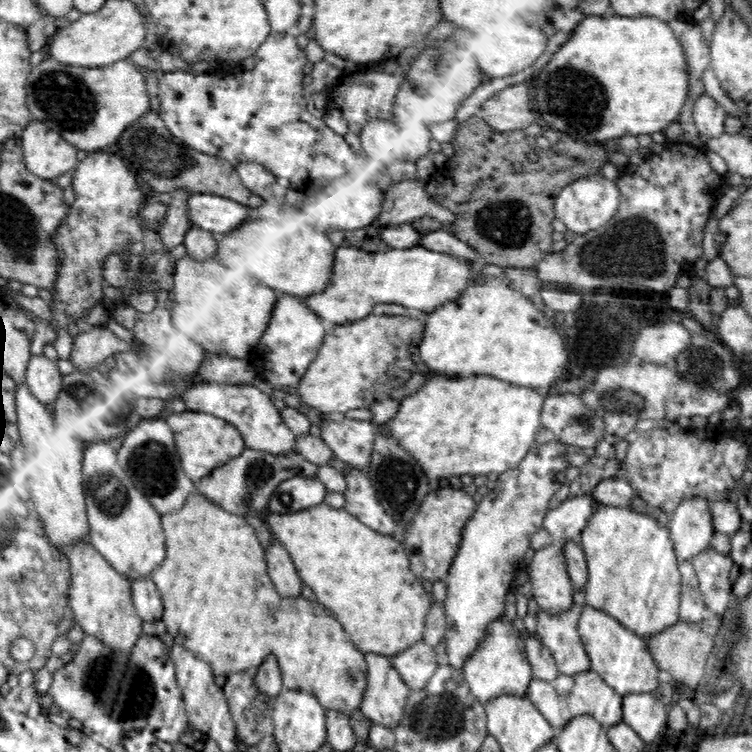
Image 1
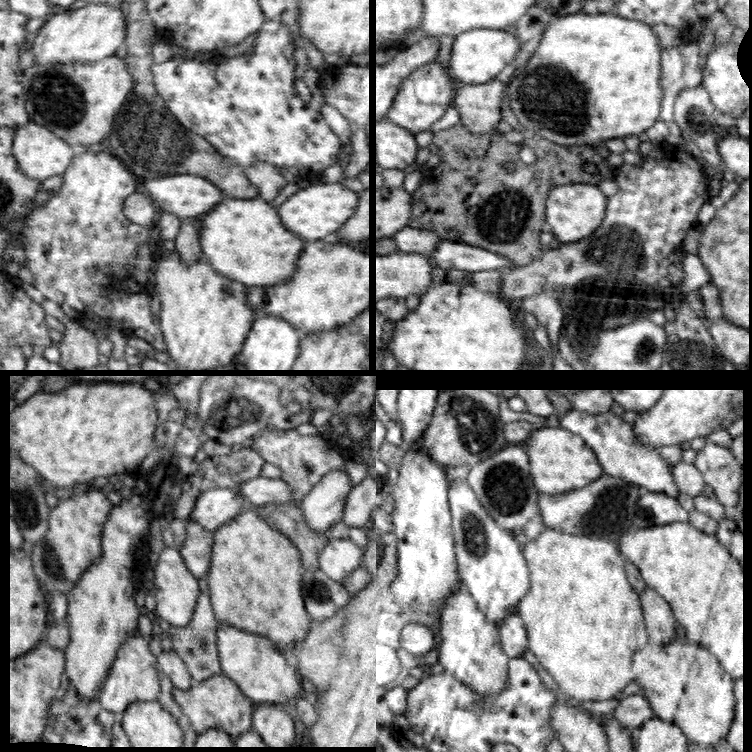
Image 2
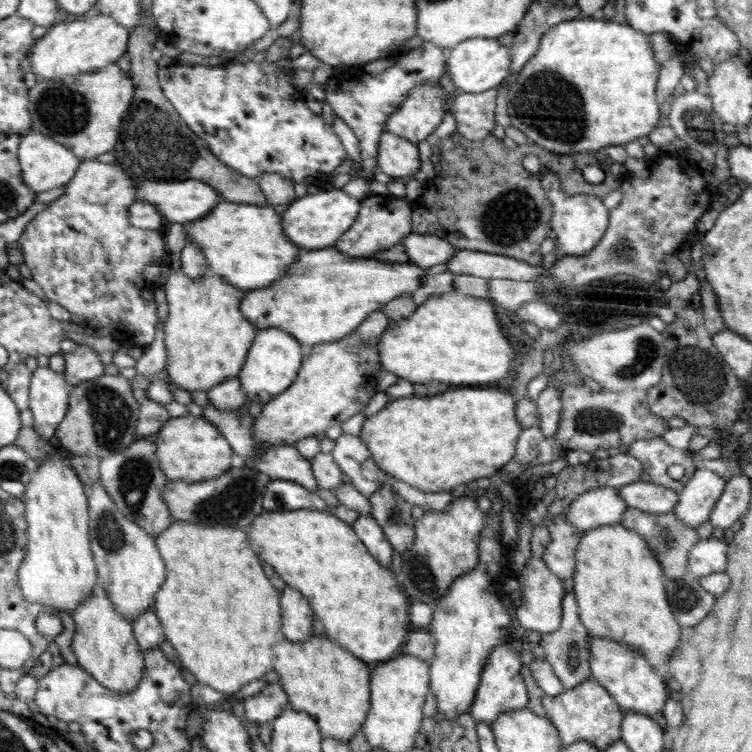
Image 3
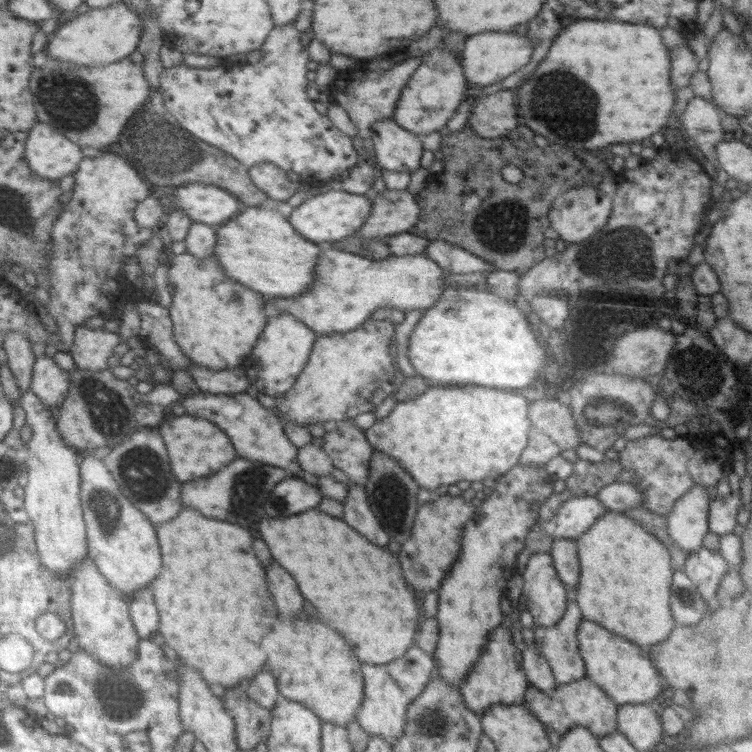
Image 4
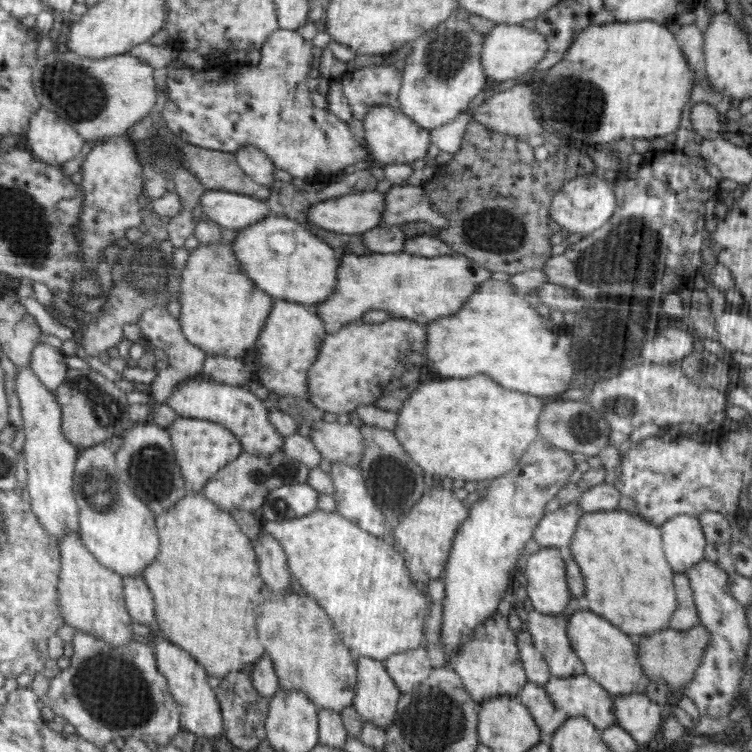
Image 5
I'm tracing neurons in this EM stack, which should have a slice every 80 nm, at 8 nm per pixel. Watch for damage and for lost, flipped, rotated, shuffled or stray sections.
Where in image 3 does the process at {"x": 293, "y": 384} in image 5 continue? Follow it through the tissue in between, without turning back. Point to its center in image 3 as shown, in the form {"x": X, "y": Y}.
{"x": 275, "y": 359}

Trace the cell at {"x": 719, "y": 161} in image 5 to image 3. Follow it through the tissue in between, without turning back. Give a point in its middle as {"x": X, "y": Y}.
{"x": 751, "y": 165}

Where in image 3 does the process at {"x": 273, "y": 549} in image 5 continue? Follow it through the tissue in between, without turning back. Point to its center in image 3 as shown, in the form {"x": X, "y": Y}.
{"x": 297, "y": 616}

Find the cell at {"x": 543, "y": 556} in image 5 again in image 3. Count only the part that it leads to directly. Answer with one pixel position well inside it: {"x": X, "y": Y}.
{"x": 542, "y": 592}

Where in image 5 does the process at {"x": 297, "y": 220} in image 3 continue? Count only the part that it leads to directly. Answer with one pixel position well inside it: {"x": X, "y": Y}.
{"x": 360, "y": 212}

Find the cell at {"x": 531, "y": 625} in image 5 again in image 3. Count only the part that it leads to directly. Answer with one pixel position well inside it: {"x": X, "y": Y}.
{"x": 572, "y": 635}

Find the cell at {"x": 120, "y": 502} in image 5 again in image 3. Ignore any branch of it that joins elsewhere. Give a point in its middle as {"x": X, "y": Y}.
{"x": 131, "y": 568}

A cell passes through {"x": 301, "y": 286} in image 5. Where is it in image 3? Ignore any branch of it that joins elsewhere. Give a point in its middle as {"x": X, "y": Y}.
{"x": 245, "y": 244}

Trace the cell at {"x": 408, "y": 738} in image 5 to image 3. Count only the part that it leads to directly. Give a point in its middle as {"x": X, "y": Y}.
{"x": 455, "y": 742}

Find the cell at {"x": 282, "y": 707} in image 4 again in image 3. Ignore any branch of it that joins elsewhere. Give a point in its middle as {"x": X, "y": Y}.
{"x": 297, "y": 743}

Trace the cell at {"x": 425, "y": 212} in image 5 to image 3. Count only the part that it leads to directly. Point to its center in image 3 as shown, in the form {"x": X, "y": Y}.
{"x": 381, "y": 225}

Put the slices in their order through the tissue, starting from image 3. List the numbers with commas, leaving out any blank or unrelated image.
3, 2, 4, 1, 5

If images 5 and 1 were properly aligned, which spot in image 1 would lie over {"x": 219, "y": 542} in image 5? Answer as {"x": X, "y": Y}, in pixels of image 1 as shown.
{"x": 225, "y": 536}

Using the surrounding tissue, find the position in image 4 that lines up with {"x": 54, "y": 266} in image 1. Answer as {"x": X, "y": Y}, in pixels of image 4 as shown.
{"x": 60, "y": 260}

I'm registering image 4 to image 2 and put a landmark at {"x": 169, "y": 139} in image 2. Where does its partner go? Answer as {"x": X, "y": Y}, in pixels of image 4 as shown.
{"x": 177, "y": 145}

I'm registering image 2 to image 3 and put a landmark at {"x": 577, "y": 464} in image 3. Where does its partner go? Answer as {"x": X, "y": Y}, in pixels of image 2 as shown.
{"x": 210, "y": 459}

